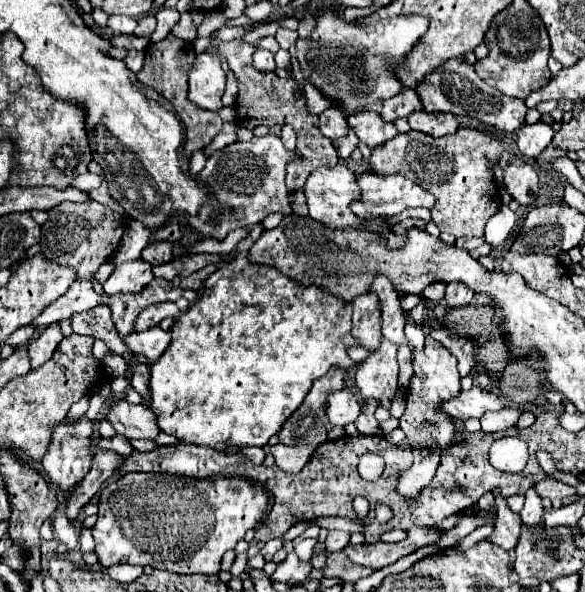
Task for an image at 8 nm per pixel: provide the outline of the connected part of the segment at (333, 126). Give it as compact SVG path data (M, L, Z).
M328 108L320 114L320 132L322 136L336 140L348 134L348 126L346 126L346 118L342 116L342 112L338 108Z

